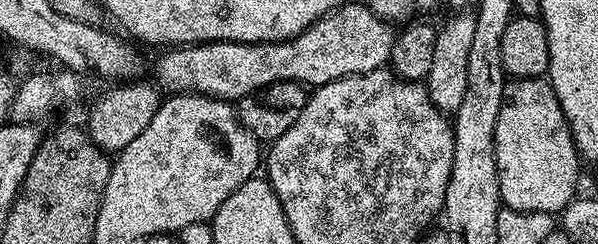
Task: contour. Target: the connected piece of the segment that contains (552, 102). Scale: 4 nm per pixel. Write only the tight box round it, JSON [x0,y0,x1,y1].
[495,78,581,213]

